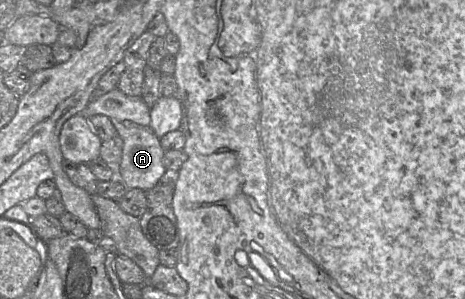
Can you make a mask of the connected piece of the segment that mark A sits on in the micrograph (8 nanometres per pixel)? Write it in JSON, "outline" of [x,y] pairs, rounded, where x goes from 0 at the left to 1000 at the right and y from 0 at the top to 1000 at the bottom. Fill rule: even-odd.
{"outline":[[[254,294],[196,334],[168,381],[181,391],[224,385],[245,418],[254,455],[262,468],[262,528],[252,595],[273,632],[301,632],[318,639],[335,619],[357,572],[351,552],[355,505],[344,485],[344,468],[331,448],[323,418],[323,361],[303,324],[269,318]]]}

